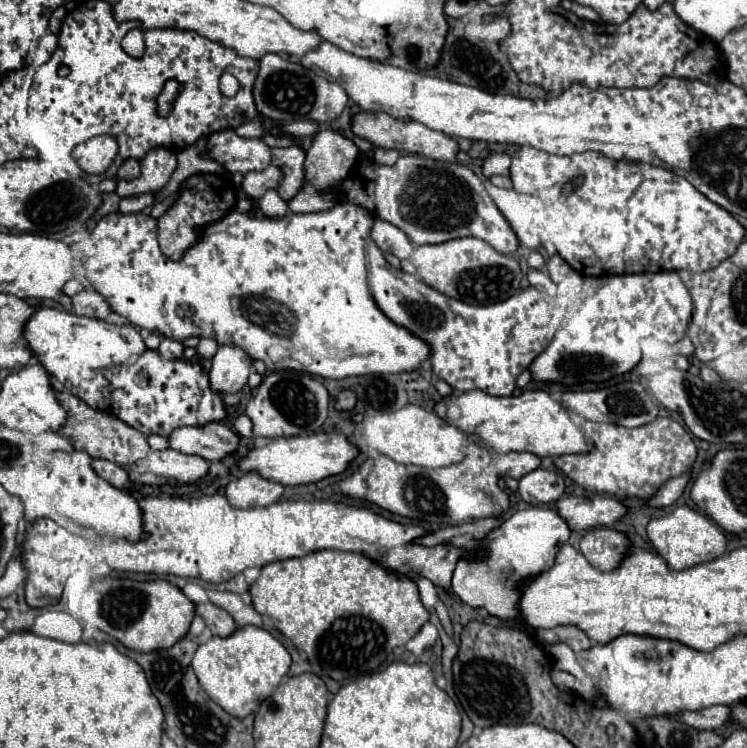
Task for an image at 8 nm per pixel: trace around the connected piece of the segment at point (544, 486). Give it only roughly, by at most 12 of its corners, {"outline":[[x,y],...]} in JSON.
{"outline":[[537,468],[519,478],[531,506],[551,506],[565,492],[559,472]]}

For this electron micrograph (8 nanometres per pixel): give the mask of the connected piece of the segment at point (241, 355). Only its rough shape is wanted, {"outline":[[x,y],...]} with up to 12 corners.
{"outline":[[219,346],[209,370],[217,394],[247,384],[251,358],[241,348]]}

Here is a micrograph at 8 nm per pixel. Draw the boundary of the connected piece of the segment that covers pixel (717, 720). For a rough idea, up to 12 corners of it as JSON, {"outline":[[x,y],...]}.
{"outline":[[717,704],[683,712],[699,730],[717,730],[731,720],[731,706]]}

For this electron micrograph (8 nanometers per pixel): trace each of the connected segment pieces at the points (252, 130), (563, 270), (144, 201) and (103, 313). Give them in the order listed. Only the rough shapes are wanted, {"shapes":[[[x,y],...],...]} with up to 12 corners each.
{"shapes":[[[251,120],[235,130],[241,138],[261,138],[261,120]],[[559,256],[547,262],[553,282],[561,282],[571,270]],[[155,192],[121,198],[119,212],[143,212],[155,202]],[[95,290],[71,298],[77,316],[105,320],[109,304]]]}

